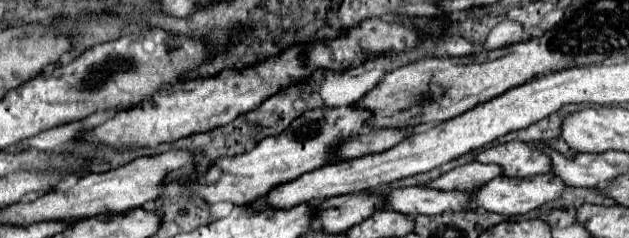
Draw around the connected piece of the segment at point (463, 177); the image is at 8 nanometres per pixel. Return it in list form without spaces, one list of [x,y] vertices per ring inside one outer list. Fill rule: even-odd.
[[[470,162],[464,166],[458,166],[450,172],[444,172],[442,176],[438,176],[436,180],[426,182],[426,188],[436,188],[436,190],[462,190],[462,192],[470,192],[476,190],[480,186],[484,186],[488,180],[496,178],[502,174],[502,168],[498,168],[496,164],[480,164],[480,162]]]

